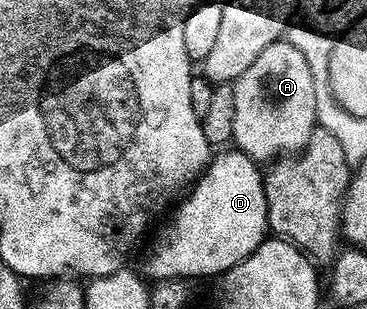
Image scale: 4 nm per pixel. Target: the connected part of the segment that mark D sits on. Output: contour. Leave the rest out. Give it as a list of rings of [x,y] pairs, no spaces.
[[[230,151],[223,152],[220,156],[219,153],[212,155],[199,179],[186,193],[186,196],[188,195],[187,201],[185,201],[185,196],[182,203],[174,209],[174,212],[176,211],[175,221],[165,225],[160,230],[159,237],[152,242],[151,253],[147,256],[148,273],[146,272],[148,277],[150,277],[149,275],[152,276],[152,281],[178,280],[180,278],[192,278],[191,276],[222,277],[224,272],[233,266],[237,266],[245,258],[249,258],[249,254],[253,254],[253,250],[257,250],[257,246],[262,244],[268,235],[267,199],[263,189],[260,165],[251,157],[246,156],[244,152]]]

